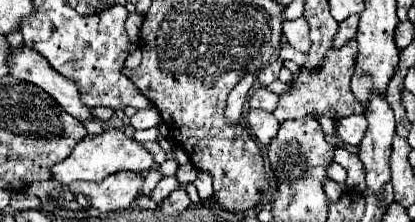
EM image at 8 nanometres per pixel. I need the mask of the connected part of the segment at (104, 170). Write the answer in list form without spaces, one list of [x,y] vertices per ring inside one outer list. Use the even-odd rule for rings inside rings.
[[[108,128],[102,134],[96,136],[86,136],[80,140],[74,148],[74,152],[60,164],[52,168],[54,180],[72,184],[76,180],[88,180],[88,182],[100,182],[106,176],[120,172],[120,170],[130,170],[130,172],[148,172],[152,168],[152,154],[134,138],[128,138],[124,134],[124,128]]]

